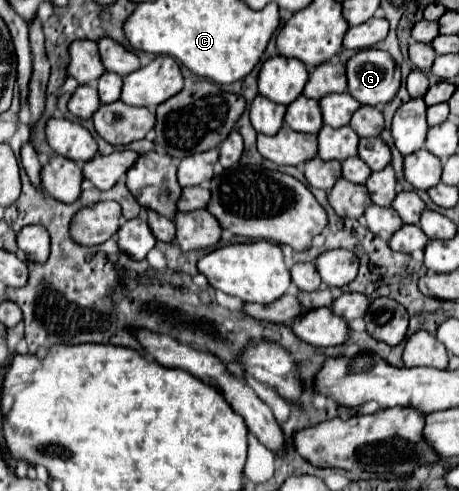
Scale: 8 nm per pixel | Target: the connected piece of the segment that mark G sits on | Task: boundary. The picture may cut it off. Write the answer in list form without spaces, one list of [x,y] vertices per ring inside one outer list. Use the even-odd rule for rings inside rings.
[[[362,49],[346,63],[348,93],[360,101],[360,105],[390,103],[400,85],[402,75],[394,59],[380,49]]]

